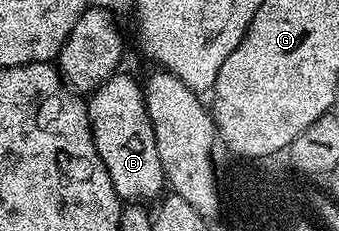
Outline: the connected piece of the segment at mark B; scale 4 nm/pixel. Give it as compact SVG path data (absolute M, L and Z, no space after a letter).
M117 72L112 78L105 80L86 99L87 115L91 121L95 147L109 172L109 180L113 180L117 196L127 204L147 204L150 203L150 198L158 199L164 193L165 175L161 168L161 160L157 156L157 140L153 136L153 124L149 120L147 101L143 99L140 79L130 78L123 73Z

